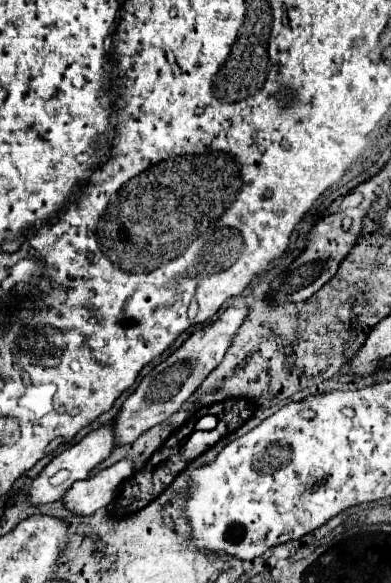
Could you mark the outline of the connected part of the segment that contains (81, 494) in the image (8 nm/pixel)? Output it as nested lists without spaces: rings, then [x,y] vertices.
[[[121,460],[105,470],[99,470],[95,476],[75,482],[65,494],[63,504],[69,512],[77,516],[89,516],[97,512],[99,508],[111,506],[115,500],[115,490],[119,488],[119,482],[127,480],[133,474],[133,462]]]

